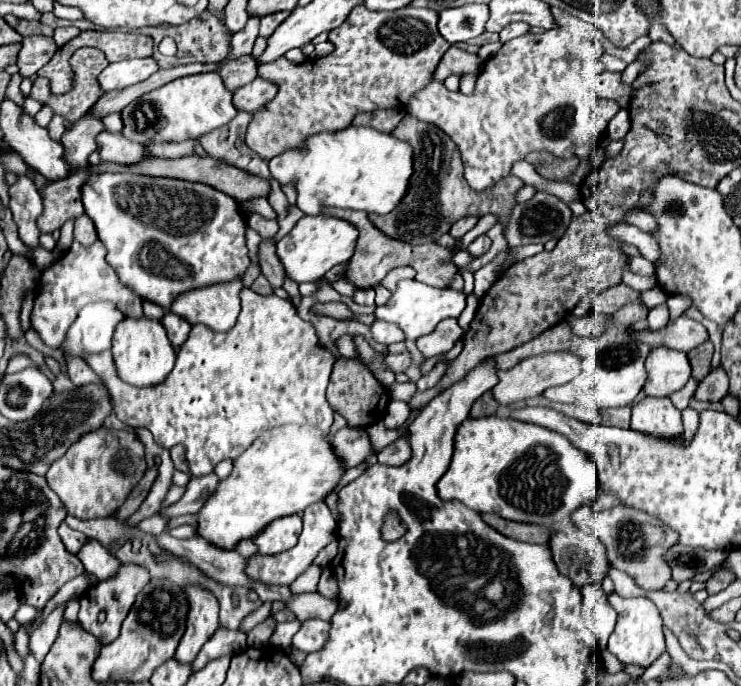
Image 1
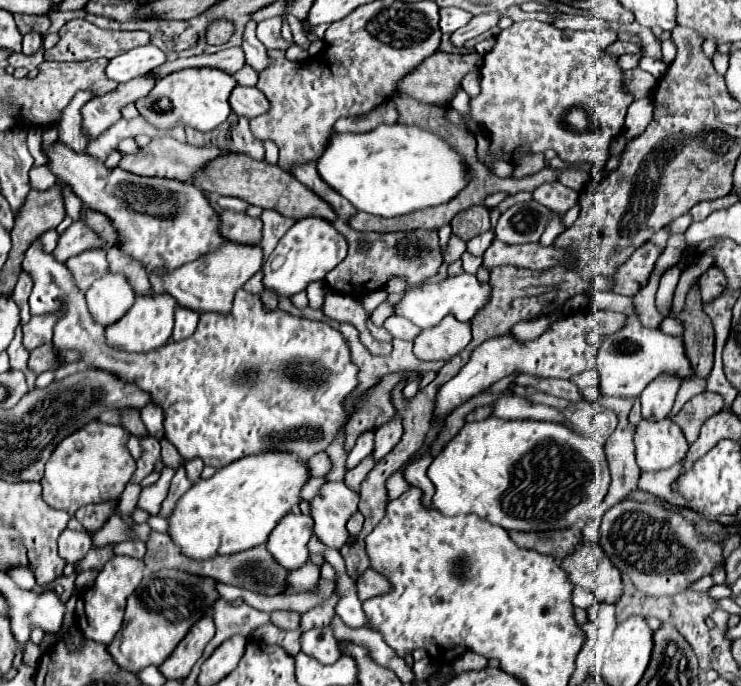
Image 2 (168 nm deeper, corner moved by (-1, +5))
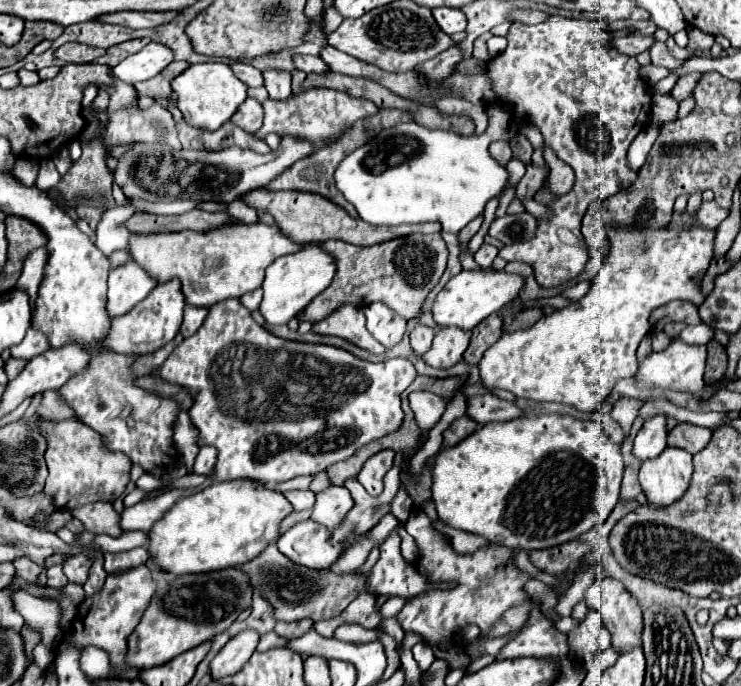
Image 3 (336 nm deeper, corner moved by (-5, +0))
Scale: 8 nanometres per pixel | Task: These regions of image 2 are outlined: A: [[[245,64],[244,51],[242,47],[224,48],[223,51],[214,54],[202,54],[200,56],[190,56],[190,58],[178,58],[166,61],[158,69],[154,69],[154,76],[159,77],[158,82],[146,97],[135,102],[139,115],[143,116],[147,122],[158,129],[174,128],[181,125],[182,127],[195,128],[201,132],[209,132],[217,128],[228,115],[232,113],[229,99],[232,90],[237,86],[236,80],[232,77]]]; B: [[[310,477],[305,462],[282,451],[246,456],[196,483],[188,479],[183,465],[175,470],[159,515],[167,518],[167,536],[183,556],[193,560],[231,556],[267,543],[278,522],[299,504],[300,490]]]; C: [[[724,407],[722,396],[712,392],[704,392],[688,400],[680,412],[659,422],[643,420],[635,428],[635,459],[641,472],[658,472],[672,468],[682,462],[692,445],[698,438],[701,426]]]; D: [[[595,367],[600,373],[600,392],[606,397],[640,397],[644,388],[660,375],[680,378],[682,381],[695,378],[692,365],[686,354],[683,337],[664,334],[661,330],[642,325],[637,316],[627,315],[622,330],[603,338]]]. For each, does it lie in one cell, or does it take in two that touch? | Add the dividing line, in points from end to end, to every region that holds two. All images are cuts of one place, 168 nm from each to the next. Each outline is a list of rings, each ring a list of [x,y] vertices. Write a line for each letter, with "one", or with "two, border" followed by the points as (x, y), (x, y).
A: two, border (231, 75), (218, 67), (200, 66), (176, 69), (159, 78)
B: two, border (193, 485), (177, 499), (167, 517)
C: two, border (669, 417), (677, 425), (689, 444)
D: one

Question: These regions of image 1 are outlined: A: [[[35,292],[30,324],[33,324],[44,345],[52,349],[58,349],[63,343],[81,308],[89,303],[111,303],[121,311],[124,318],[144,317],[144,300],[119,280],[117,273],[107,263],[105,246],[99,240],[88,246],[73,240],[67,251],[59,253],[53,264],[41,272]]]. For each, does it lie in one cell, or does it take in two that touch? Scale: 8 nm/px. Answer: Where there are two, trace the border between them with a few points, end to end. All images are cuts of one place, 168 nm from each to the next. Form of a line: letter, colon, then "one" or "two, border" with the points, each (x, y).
A: one

